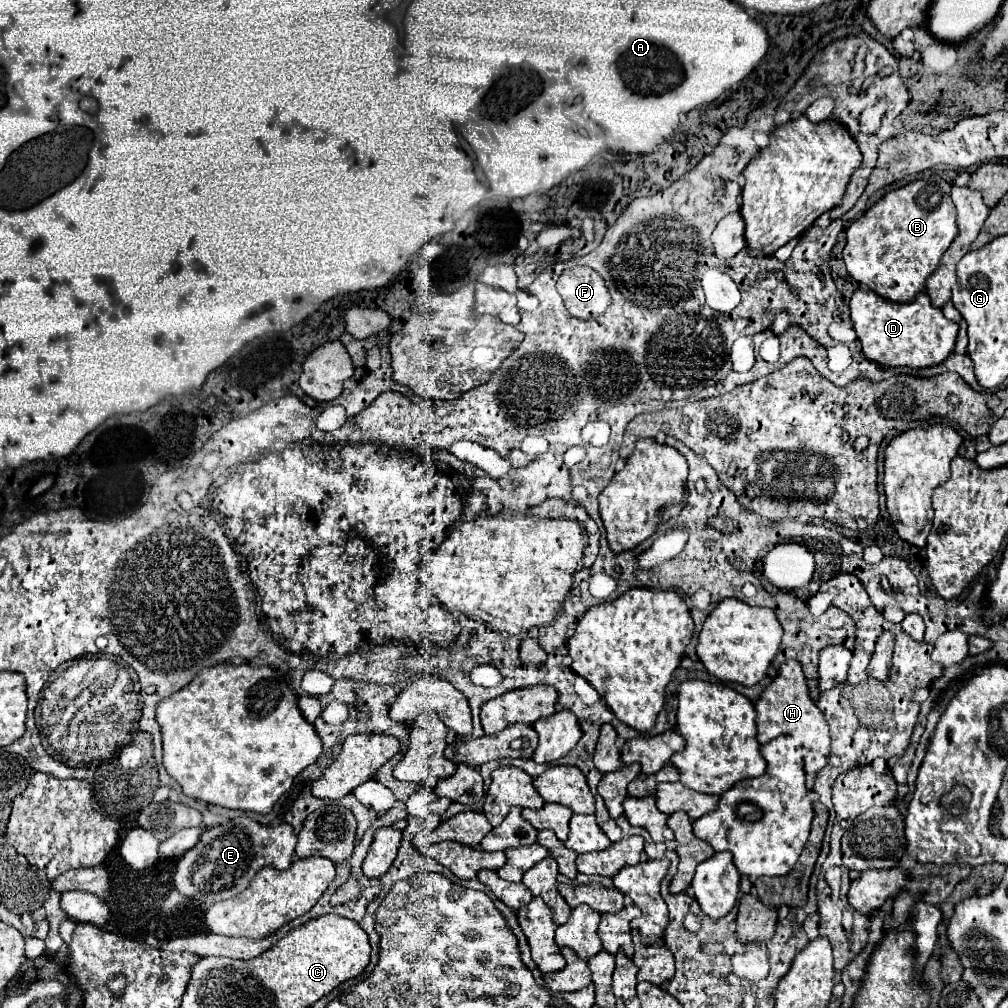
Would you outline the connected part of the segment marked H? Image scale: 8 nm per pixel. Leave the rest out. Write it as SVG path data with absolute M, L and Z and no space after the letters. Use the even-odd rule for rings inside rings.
M786 660L780 666L778 676L764 688L760 698L754 702L754 708L756 708L756 726L758 726L756 740L760 744L766 744L780 734L796 736L796 738L800 738L800 742L804 746L806 774L816 774L820 768L824 768L824 764L828 762L828 756L830 756L828 724L826 724L822 712L816 708L814 700L810 698L810 692L808 692L808 686L806 686L798 660Z

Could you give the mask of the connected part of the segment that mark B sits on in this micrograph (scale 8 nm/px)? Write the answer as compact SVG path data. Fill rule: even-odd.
M932 176L882 196L846 232L848 244L842 258L848 274L890 302L912 302L926 288L926 278L936 270L942 254L958 234L950 188L950 182Z

